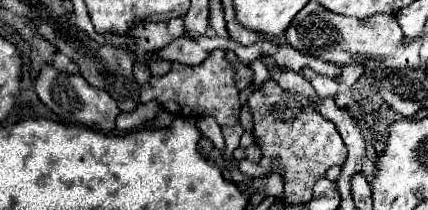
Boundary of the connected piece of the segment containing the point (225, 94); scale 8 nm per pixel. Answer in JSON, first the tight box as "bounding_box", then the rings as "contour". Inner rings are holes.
{"bounding_box":[139,50,253,192],"contour":[[[213,50],[197,66],[187,66],[187,64],[173,62],[171,70],[167,74],[151,76],[149,84],[141,88],[139,103],[147,103],[151,100],[159,100],[169,112],[177,112],[179,116],[201,116],[201,112],[215,116],[217,124],[221,126],[223,138],[225,138],[223,160],[225,160],[225,166],[229,170],[229,178],[231,178],[231,182],[241,186],[243,192],[251,192],[251,180],[253,178],[241,174],[239,172],[239,162],[233,158],[233,150],[239,146],[243,126],[239,122],[241,102],[239,102],[239,90],[235,86],[235,68],[227,62],[225,50]],[[153,90],[157,90],[157,94]]]}

